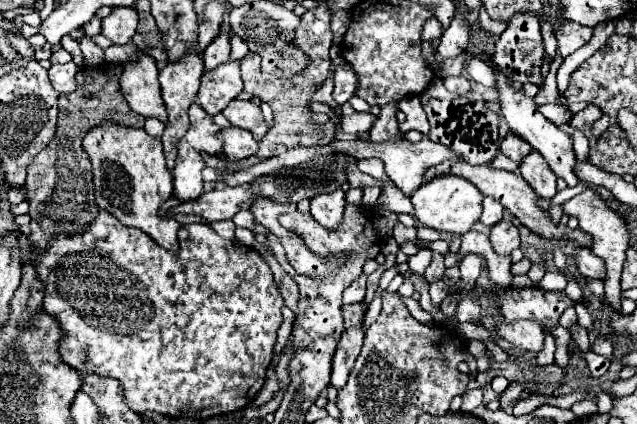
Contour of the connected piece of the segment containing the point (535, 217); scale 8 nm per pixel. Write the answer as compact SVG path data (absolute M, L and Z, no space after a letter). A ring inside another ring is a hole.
M445 160L445 162L441 162L441 164L437 164L437 166L431 166L431 168L425 170L423 182L433 180L435 176L449 176L449 174L453 174L453 176L463 176L465 180L469 180L471 184L475 184L483 196L497 198L497 200L505 206L505 210L509 210L513 216L517 216L517 218L521 220L521 224L527 226L531 232L535 232L535 234L539 234L539 236L543 236L543 238L567 238L567 240L575 240L575 242L579 242L579 244L585 246L585 248L591 248L591 246L593 246L593 238L591 238L587 232L581 232L579 228L577 228L577 230L571 230L571 228L567 228L567 226L563 226L563 224L553 224L551 218L549 218L549 212L543 212L543 210L537 206L537 200L539 200L537 194L535 194L531 188L527 188L527 182L523 182L523 178L517 176L515 172L497 170L497 168L491 168L491 166L487 166L487 164L485 164L485 166L471 166L471 164L461 162L461 160L457 160L457 162Z

